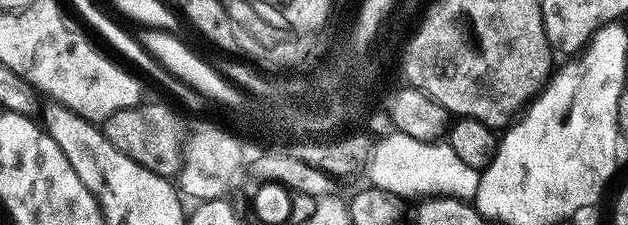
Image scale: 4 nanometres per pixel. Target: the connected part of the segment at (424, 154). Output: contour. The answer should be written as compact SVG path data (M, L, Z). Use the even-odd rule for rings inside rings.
M390 131L381 142L374 145L369 159L367 173L371 176L370 183L377 188L383 188L397 195L419 194L421 198L426 196L438 196L441 198L461 199L468 201L477 195L480 173L465 164L457 157L455 150L447 142L425 142L415 139L401 131Z

